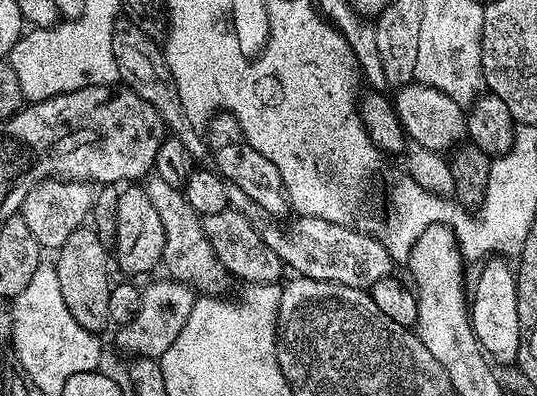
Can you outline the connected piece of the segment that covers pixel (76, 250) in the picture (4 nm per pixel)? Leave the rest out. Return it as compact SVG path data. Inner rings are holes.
M84 224L70 233L69 240L65 240L65 244L59 247L57 257L59 259L54 259L53 265L57 268L57 280L61 280L61 296L65 296L65 304L69 304L69 312L73 312L73 318L89 331L100 332L99 330L105 329L109 326L109 292L113 285L113 262L109 257L108 243L90 225Z

